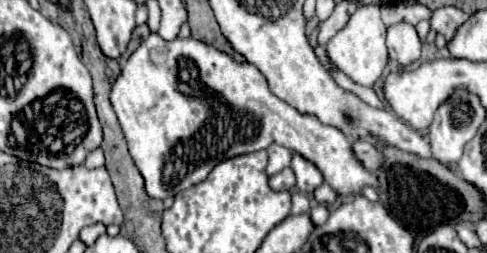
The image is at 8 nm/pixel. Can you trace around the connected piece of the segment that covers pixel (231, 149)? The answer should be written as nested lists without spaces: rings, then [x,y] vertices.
[[[152,32],[130,54],[120,76],[114,80],[110,102],[126,136],[128,150],[146,180],[146,192],[152,198],[164,200],[168,196],[176,196],[178,192],[206,180],[216,164],[234,156],[264,150],[272,142],[286,146],[288,150],[296,150],[312,164],[316,164],[324,176],[324,182],[342,196],[358,194],[366,184],[378,186],[376,176],[366,172],[364,166],[356,162],[352,146],[340,130],[322,124],[312,114],[300,114],[296,108],[276,98],[256,66],[248,62],[236,62],[232,56],[196,38],[176,38],[168,42],[160,38],[160,34]]]

